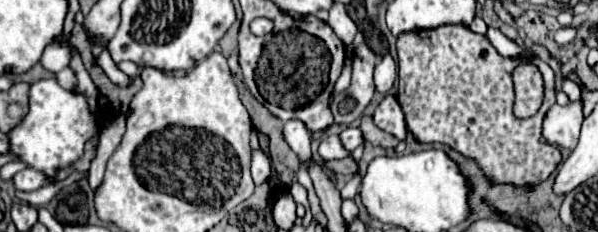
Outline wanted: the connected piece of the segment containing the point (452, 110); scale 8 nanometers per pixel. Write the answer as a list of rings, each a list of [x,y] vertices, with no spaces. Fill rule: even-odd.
[[[441,25],[427,31],[407,31],[397,37],[399,55],[399,93],[397,99],[387,95],[375,109],[373,121],[379,129],[405,141],[407,127],[421,143],[443,143],[461,155],[473,159],[491,183],[507,183],[515,187],[537,187],[561,163],[557,147],[541,145],[541,123],[547,109],[555,103],[555,77],[547,61],[535,59],[505,59],[501,57],[485,35],[473,33],[467,25]],[[521,63],[533,63],[541,69],[545,79],[545,101],[535,117],[517,119],[513,115],[513,83],[511,71]]]

